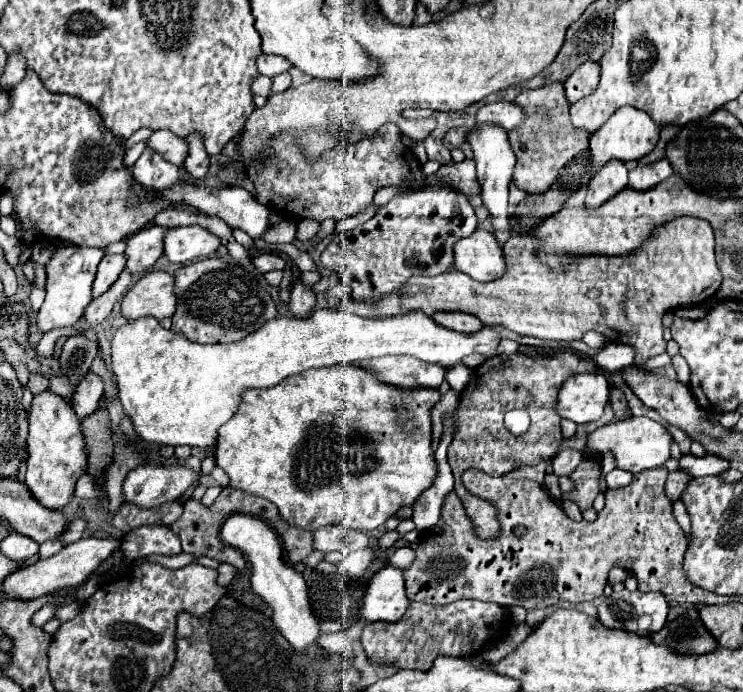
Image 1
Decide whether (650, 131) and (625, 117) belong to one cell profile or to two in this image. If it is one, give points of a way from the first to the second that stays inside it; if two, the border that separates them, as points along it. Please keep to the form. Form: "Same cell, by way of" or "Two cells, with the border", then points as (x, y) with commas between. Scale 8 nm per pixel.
Same cell, by way of (636, 119)

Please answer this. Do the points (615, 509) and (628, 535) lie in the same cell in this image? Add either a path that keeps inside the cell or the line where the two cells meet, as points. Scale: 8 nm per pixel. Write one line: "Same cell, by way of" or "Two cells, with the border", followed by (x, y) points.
Same cell, by way of (622, 524)

